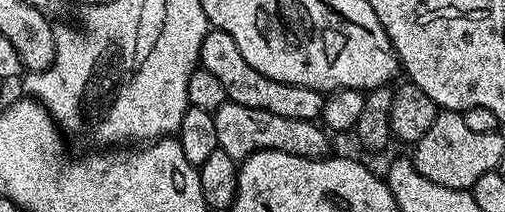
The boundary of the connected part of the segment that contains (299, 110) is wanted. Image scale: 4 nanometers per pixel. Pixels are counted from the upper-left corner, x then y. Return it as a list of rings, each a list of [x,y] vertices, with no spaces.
[[[213,28],[201,40],[201,60],[200,69],[211,72],[211,76],[219,79],[219,85],[223,88],[226,99],[235,104],[243,104],[247,108],[263,108],[263,112],[275,112],[275,116],[288,116],[290,120],[307,120],[308,122],[317,122],[323,112],[325,103],[325,94],[320,90],[309,87],[300,87],[299,84],[280,83],[279,80],[273,80],[263,73],[257,72],[255,68],[243,60],[243,52],[235,45],[235,40],[227,36],[227,32]]]

